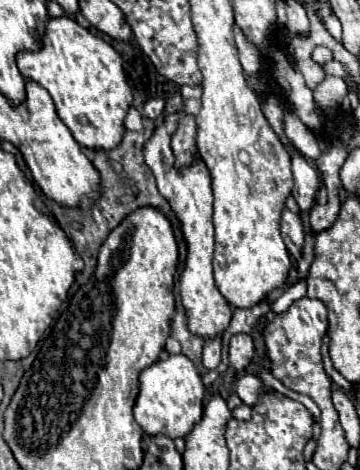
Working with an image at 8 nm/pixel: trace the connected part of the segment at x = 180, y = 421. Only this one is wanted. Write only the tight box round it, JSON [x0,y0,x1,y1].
[134,355,204,439]

